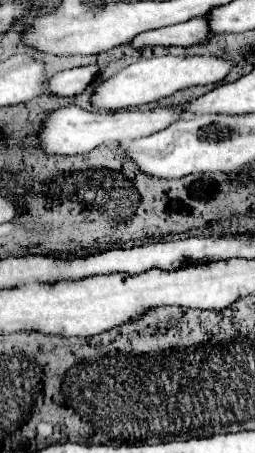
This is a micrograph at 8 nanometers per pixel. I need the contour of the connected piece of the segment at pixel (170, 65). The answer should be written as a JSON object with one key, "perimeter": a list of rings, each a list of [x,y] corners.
{"perimeter":[[[187,55],[187,57],[151,57],[151,59],[139,59],[137,63],[125,67],[111,79],[99,83],[93,93],[93,103],[103,109],[127,109],[127,107],[139,107],[153,101],[159,101],[163,97],[173,95],[175,91],[181,91],[185,87],[193,85],[209,85],[223,81],[233,69],[233,61],[217,57],[217,55]]]}

